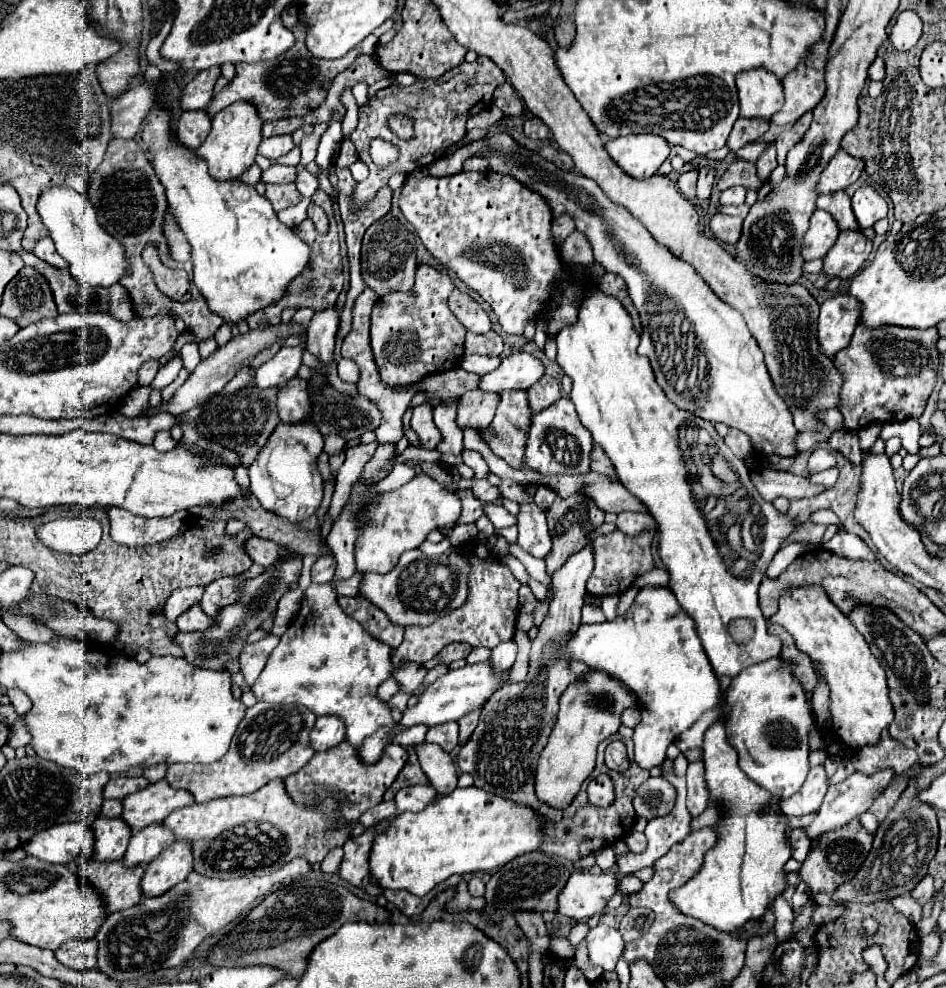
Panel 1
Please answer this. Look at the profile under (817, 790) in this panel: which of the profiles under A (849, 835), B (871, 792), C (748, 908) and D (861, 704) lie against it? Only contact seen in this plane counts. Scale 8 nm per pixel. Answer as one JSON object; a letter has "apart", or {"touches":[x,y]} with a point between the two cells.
{"A":"apart","B":{"touches":[823,797]},"C":{"touches":[781,809]},"D":"apart"}

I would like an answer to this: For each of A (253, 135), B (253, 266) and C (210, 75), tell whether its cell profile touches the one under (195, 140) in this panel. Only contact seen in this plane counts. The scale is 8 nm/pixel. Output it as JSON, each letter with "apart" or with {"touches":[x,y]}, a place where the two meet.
{"A":{"touches":[207,135]},"B":{"touches":[181,143]},"C":{"touches":[194,109]}}

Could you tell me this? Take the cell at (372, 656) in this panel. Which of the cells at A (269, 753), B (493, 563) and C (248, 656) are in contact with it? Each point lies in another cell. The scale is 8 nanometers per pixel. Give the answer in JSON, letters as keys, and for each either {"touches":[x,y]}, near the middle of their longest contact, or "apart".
{"A":{"touches":[289,704]},"B":{"touches":[390,658]},"C":{"touches":[265,663]}}

